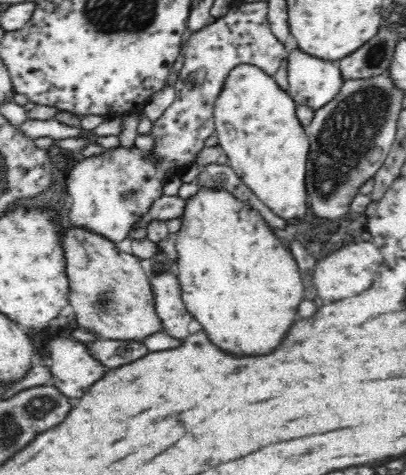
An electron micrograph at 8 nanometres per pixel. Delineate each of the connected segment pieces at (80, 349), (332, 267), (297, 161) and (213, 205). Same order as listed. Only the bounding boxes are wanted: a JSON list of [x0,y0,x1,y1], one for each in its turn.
[[48,333,108,398],[312,238,382,302],[213,64,310,220],[175,186,304,356]]

